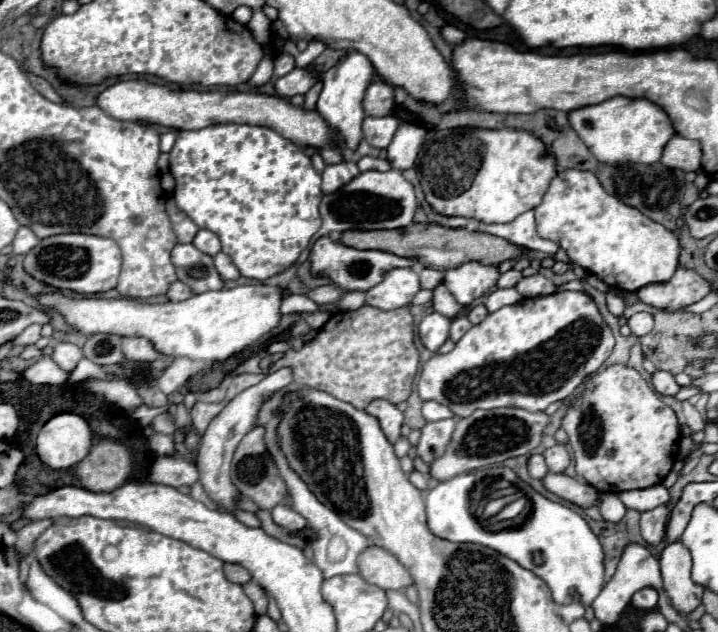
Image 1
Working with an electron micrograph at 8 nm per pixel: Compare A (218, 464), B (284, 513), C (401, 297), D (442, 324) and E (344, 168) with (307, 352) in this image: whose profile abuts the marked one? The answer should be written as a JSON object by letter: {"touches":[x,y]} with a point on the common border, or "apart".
{"A":{"touches":[282,367]},"B":"apart","C":{"touches":[385,309]},"D":{"touches":[415,330]},"E":"apart"}

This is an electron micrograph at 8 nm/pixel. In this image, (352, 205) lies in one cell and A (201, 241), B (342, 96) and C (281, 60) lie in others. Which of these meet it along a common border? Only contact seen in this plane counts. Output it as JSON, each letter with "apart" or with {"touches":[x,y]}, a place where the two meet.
{"A":"apart","B":"apart","C":"apart"}

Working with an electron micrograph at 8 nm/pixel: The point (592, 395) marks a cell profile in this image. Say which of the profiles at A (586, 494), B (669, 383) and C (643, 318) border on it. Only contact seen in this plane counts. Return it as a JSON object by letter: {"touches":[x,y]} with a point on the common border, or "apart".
{"A":{"touches":[595,487]},"B":{"touches":[655,389]},"C":"apart"}

